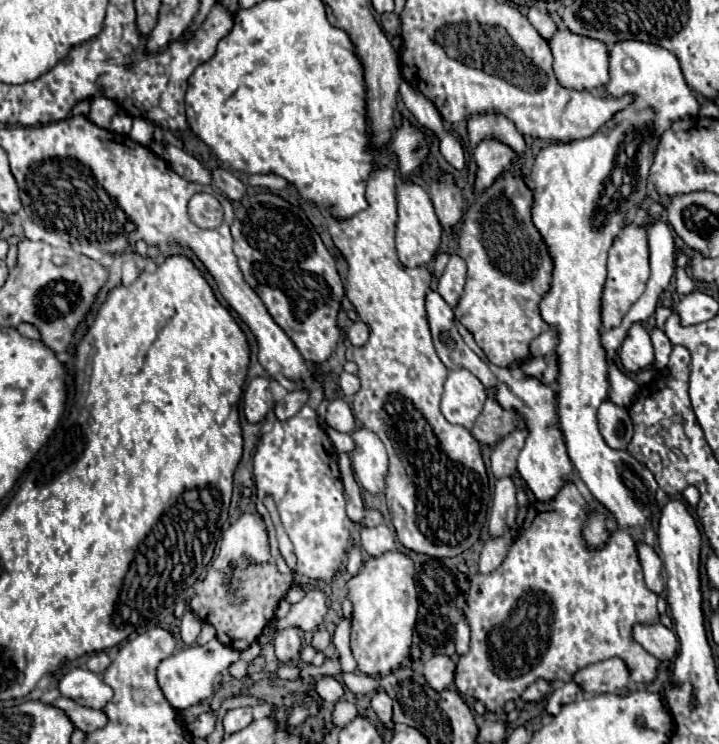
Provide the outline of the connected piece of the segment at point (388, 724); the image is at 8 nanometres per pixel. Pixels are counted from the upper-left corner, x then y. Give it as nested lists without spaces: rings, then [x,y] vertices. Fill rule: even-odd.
[[[383,688],[375,690],[375,694],[371,696],[371,708],[375,710],[375,714],[379,716],[381,724],[385,728],[393,728],[393,716],[391,716],[391,698],[387,696],[387,692]]]

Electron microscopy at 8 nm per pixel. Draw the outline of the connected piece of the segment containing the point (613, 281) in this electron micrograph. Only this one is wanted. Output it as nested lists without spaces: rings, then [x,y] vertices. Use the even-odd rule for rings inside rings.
[[[627,224],[615,238],[607,258],[607,282],[601,296],[601,328],[609,330],[621,324],[627,310],[643,294],[649,280],[649,248],[647,248],[647,226]]]

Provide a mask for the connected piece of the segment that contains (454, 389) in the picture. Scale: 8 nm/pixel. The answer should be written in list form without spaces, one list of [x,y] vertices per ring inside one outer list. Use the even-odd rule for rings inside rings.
[[[463,368],[451,370],[441,398],[441,414],[451,424],[473,428],[477,416],[483,410],[485,400],[487,392],[479,378],[475,378],[469,370]]]

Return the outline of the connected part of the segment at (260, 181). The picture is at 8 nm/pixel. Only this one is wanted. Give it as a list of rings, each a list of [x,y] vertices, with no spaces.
[[[253,174],[253,176],[249,176],[249,184],[251,186],[267,186],[271,192],[285,188],[285,180],[279,178],[277,174]]]

